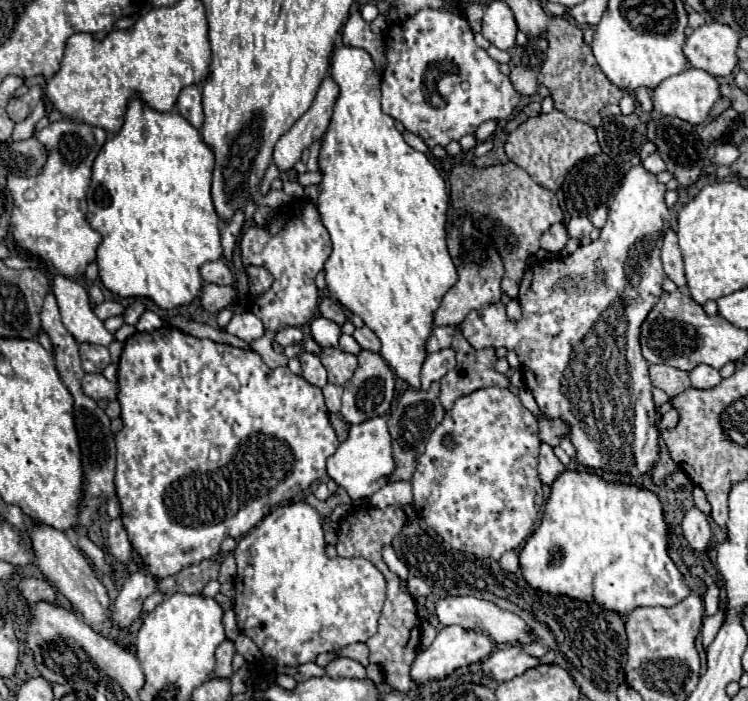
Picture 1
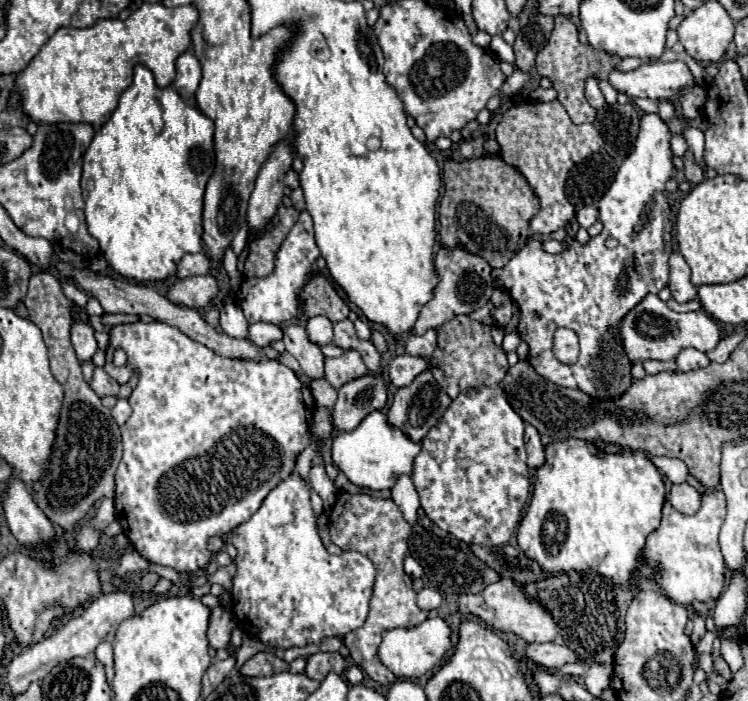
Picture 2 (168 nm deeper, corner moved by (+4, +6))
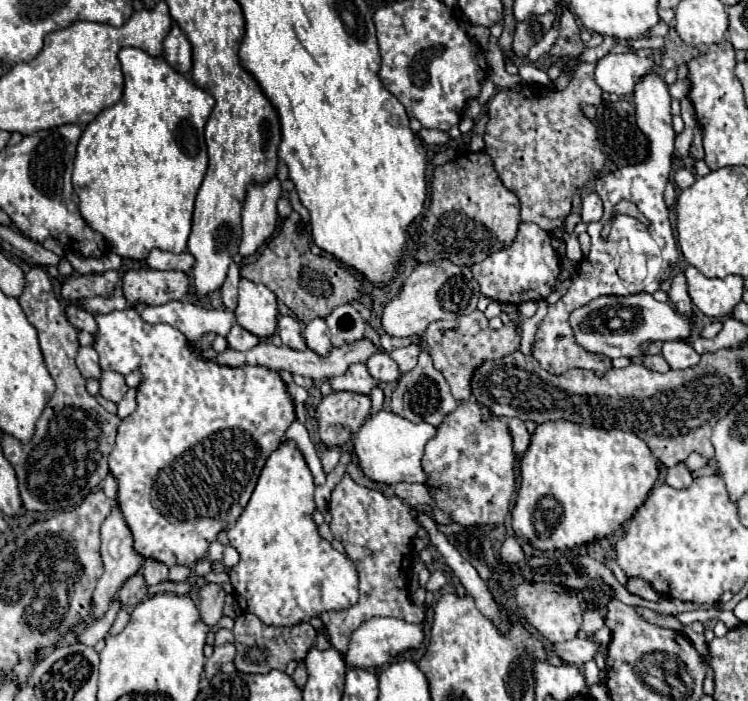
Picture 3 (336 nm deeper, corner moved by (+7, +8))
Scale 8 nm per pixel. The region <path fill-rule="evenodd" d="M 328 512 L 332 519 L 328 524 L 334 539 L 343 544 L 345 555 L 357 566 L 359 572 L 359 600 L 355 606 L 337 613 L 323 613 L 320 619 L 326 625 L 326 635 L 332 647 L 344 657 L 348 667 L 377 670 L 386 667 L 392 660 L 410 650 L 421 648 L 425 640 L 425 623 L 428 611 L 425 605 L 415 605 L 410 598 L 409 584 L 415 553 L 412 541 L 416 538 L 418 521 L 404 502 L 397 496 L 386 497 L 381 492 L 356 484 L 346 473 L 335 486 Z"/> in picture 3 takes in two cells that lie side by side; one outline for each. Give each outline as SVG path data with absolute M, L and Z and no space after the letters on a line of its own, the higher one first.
M346 473L339 484L335 486L330 501L328 512L332 519L328 524L333 533L334 539L343 544L345 555L357 566L359 572L359 600L355 606L337 613L323 613L320 619L326 625L326 635L332 647L342 656L347 653L351 634L361 626L363 622L375 617L395 617L409 623L424 623L428 619L428 611L425 605L415 605L410 598L409 584L412 576L412 563L415 560L415 553L412 541L416 538L418 531L418 521L415 520L407 509L404 502L397 496L386 497L381 492L370 488L365 488L356 484Z
M375 617L363 622L349 639L347 653L343 655L348 667L377 670L386 667L392 660L410 650L421 648L425 640L425 623L409 623L395 617Z

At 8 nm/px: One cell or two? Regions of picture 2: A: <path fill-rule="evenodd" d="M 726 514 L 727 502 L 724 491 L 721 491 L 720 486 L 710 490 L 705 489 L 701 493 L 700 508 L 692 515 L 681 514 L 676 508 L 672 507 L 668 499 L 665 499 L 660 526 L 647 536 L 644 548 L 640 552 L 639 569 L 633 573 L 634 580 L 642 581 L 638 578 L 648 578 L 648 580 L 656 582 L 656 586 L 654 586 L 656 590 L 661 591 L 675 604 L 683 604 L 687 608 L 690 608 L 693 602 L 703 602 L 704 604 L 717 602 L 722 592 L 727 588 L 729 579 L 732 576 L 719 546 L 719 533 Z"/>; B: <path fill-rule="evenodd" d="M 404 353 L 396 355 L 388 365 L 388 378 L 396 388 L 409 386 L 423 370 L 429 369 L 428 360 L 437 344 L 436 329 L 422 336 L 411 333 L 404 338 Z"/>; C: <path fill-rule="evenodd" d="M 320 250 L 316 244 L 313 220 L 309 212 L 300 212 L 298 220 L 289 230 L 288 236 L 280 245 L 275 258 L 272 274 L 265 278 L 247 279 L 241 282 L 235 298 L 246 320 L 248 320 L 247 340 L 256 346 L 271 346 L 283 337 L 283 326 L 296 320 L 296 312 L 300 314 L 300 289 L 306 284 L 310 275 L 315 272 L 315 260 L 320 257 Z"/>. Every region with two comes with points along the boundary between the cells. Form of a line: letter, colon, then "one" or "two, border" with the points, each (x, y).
A: one
B: two, border (404, 353), (418, 355), (427, 361)
C: two, border (249, 324), (255, 321), (266, 321), (282, 326)

